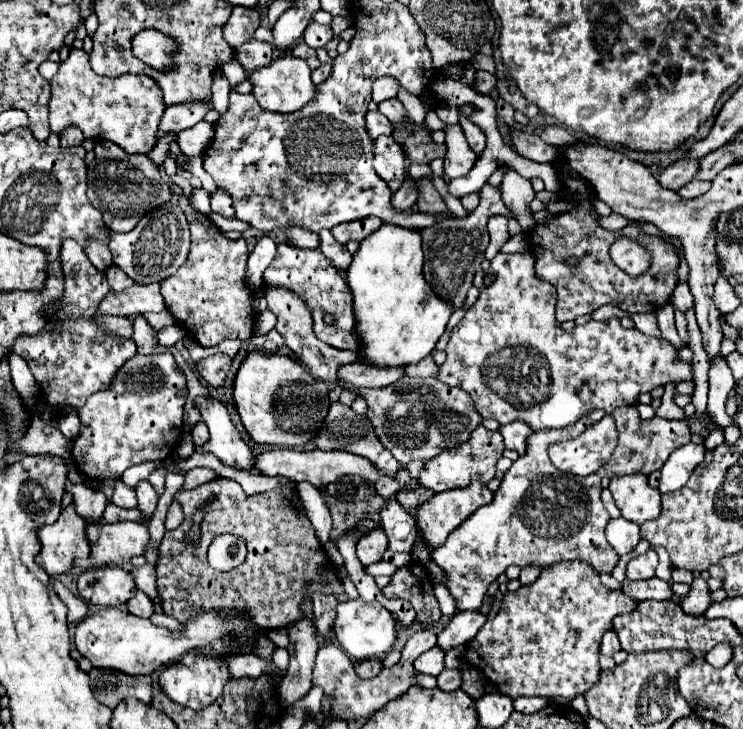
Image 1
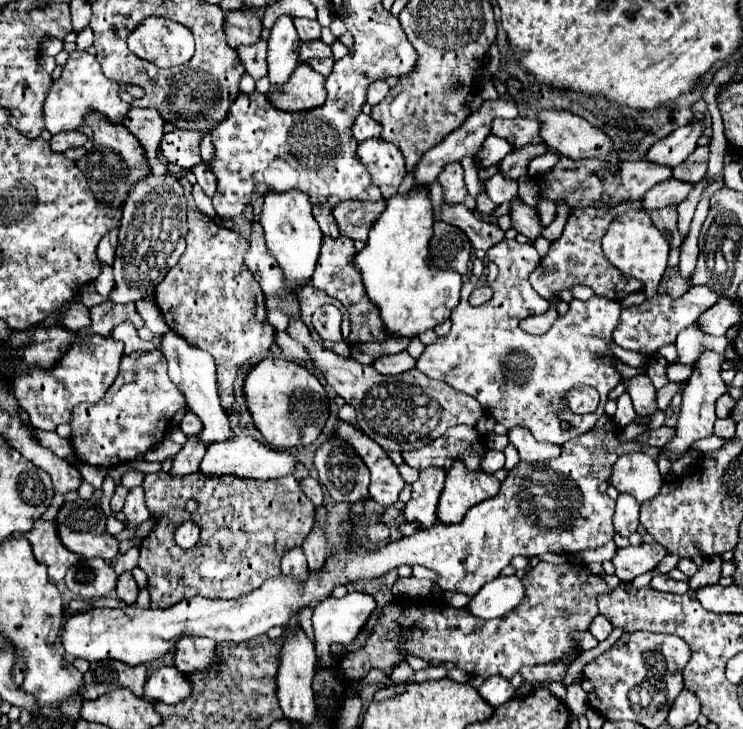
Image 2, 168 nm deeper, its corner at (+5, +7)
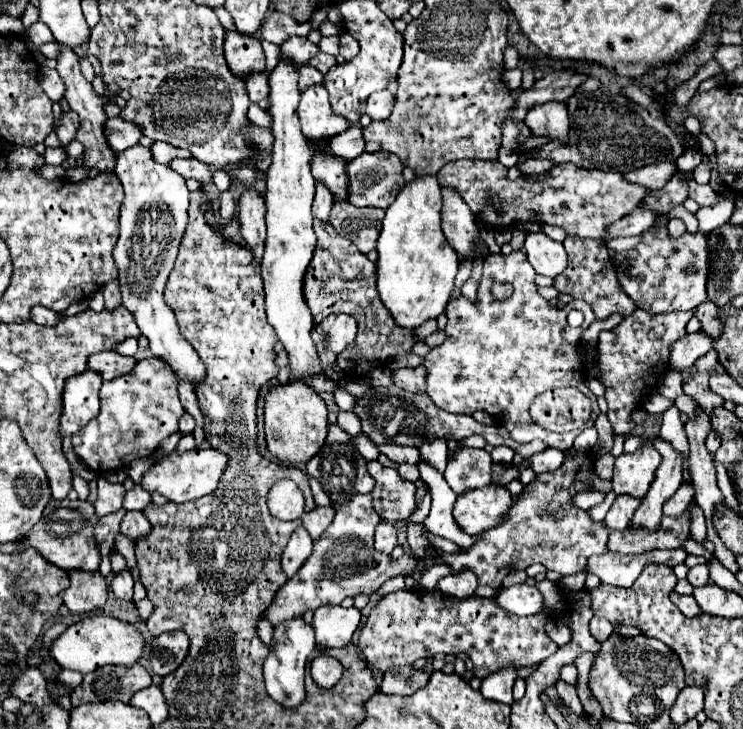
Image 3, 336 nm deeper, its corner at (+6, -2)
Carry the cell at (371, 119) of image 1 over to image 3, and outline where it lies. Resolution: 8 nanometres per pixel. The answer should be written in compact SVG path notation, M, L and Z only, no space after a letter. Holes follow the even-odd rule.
M350 126L346 132L336 134L326 142L322 148L322 156L338 156L352 160L364 152L364 138L362 138L362 126Z

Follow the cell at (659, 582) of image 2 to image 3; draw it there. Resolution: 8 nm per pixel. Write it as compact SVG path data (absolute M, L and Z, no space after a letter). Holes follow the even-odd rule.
M672 592L672 594L670 594L670 600L680 608L680 612L682 612L684 616L694 618L694 616L702 614L702 610L698 610L698 604L694 602L694 596L680 596L680 594Z

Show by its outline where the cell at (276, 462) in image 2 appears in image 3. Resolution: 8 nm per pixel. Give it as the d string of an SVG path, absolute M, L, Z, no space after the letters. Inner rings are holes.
M190 450L190 452L174 452L160 462L156 462L148 472L144 472L140 486L146 488L148 492L158 492L166 496L172 502L188 502L202 498L206 494L212 494L216 490L216 484L226 470L228 456L222 454L220 450Z

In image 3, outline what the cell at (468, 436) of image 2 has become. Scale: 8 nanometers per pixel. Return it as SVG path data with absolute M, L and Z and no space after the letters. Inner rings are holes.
M386 442L386 444L376 444L376 448L396 464L402 464L402 462L418 464L418 460L420 460L420 452L414 446L400 446L400 444Z

